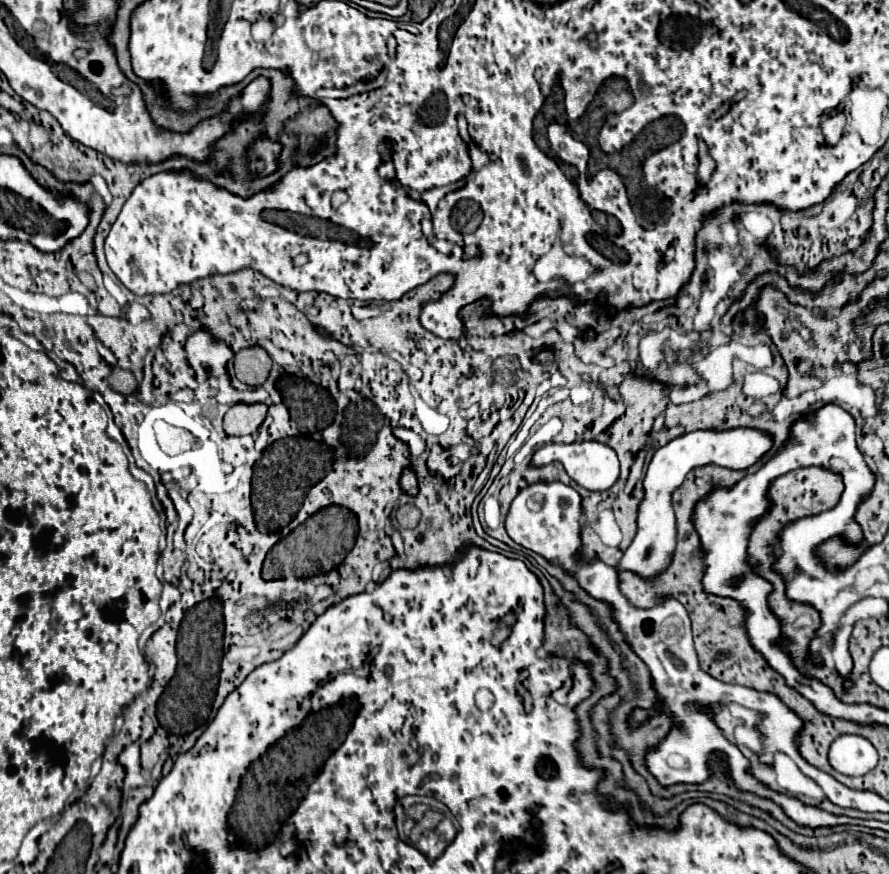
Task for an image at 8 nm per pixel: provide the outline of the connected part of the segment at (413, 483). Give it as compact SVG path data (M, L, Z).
M409 466L409 468L403 468L401 472L401 478L399 478L399 486L401 486L401 492L403 494L417 494L417 474L415 470Z

